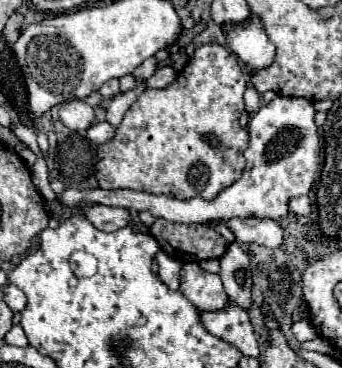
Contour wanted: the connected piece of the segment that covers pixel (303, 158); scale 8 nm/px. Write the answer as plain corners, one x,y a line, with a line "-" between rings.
279,95
269,105
263,105
247,125
249,147
243,153
247,165
243,169
241,179
235,181
231,187
223,189
215,199
193,197
181,201
175,197
141,193
141,191
105,191
105,189
91,189
91,191
67,189
59,199
69,207
79,205
81,201
89,201
89,203
125,207
135,211
149,211
153,217
161,217
169,223
185,223
185,225
191,223
207,225
211,221
227,221
233,217
241,217
241,219
257,217
257,219
281,221
291,213
289,201
305,193
311,193
323,169
323,157
321,157
323,145
313,117
315,117
315,109
313,109
313,101
309,99

